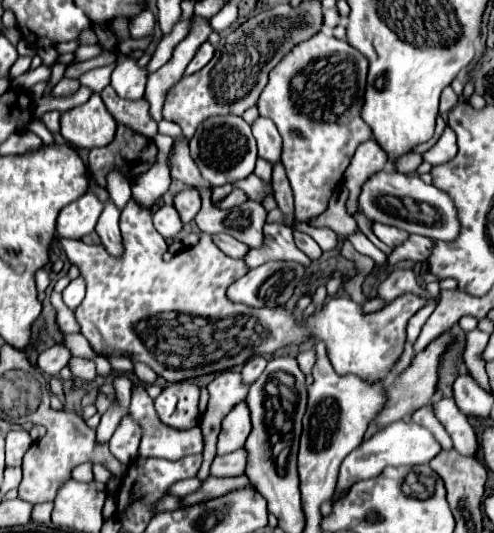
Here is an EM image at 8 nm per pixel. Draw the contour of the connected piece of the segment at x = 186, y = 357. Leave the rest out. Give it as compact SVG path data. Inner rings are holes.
M130 199L130 203L124 207L124 211L122 211L122 215L120 215L120 229L122 229L122 241L124 241L124 257L120 257L118 261L114 261L114 257L110 257L108 253L104 253L102 245L86 245L86 243L74 241L74 239L60 239L60 245L62 245L62 251L64 251L66 259L68 259L72 265L76 265L76 267L80 269L80 277L86 277L86 279L84 279L84 281L86 281L86 297L84 297L84 301L82 301L82 303L78 305L78 309L76 309L76 321L78 321L80 327L82 327L82 335L90 341L90 345L92 345L96 351L100 351L100 353L112 353L112 355L114 355L114 353L130 355L132 359L138 359L138 361L150 365L150 367L158 373L158 377L164 377L168 383L180 383L180 381L192 379L192 377L228 371L228 369L234 369L234 367L244 365L244 363L246 363L250 357L254 357L254 355L270 355L270 353L278 351L280 347L302 345L302 343L306 343L306 341L324 343L324 345L326 345L328 359L330 359L330 363L336 367L336 373L344 373L344 375L346 375L346 373L354 373L354 375L358 375L358 377L362 377L362 379L380 381L380 379L386 379L386 377L390 375L390 369L392 369L394 361L398 361L398 357L400 357L400 353L402 353L402 345L404 345L404 341L406 341L406 323L408 323L408 319L410 319L418 309L422 309L422 307L426 305L426 299L424 299L424 297L414 295L414 293L404 293L404 295L396 297L394 301L390 301L390 305L384 307L384 309L380 309L378 313L368 313L368 315L364 315L362 309L360 309L356 303L352 303L346 295L342 295L342 297L332 297L332 299L328 297L328 301L322 305L322 309L320 309L318 313L314 313L314 315L302 319L302 321L296 321L294 313L288 311L288 309L284 309L284 307L254 309L254 307L248 307L248 305L242 305L242 303L226 301L226 285L230 285L230 283L236 281L240 275L244 275L244 273L248 271L248 267L246 267L246 263L244 263L242 259L226 257L226 255L216 247L216 243L212 241L212 235L202 233L202 235L200 235L200 241L198 241L194 247L186 247L186 249L182 249L172 261L164 261L163 254L167 252L168 245L165 239L156 231L154 225L152 225L152 211L140 207L138 203L134 203L134 199ZM186 315L190 315L190 317L202 317L202 321L194 321L194 327L184 327L184 325L182 325L184 321L178 321L178 317L186 317ZM92 325L98 329L100 335L92 335Z

